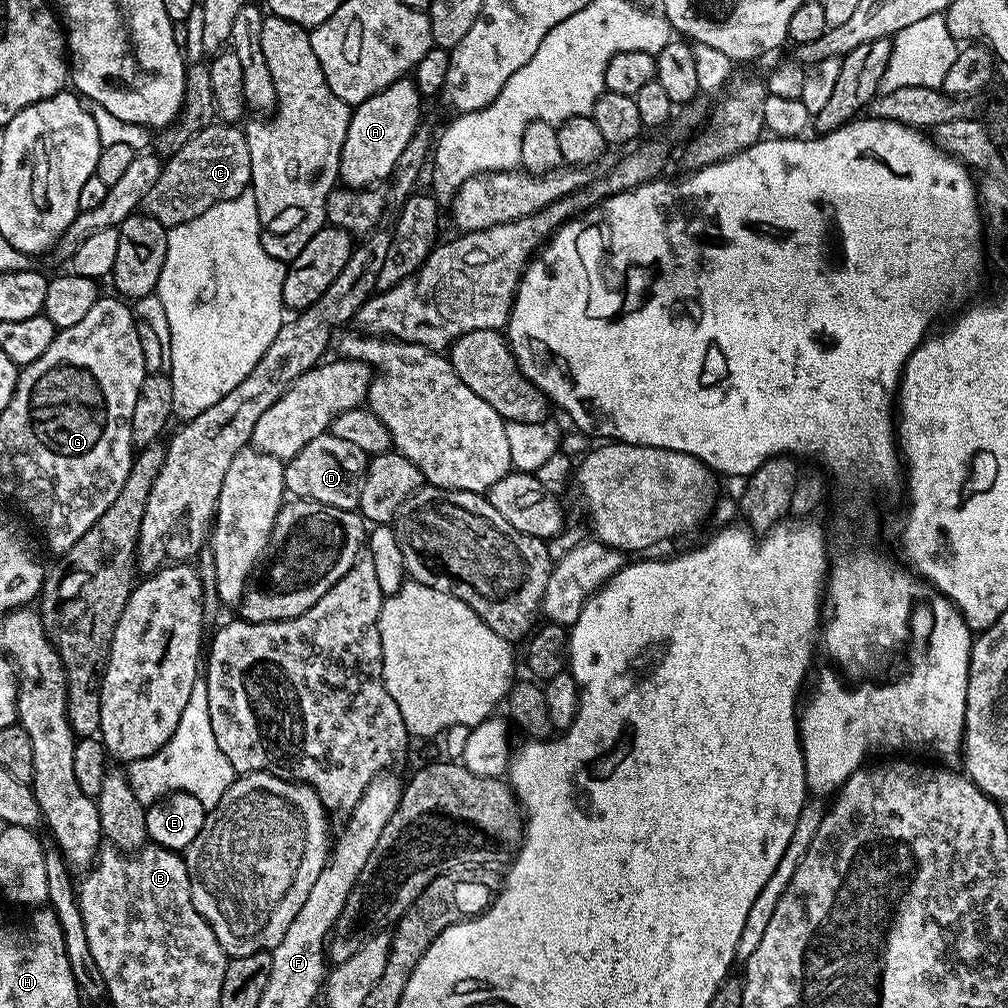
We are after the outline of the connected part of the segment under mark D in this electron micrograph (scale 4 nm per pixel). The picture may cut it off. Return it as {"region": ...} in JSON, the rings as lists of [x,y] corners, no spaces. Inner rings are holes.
{"region":[[[330,434],[319,436],[306,442],[306,446],[285,463],[285,489],[300,500],[313,500],[311,503],[316,506],[357,511],[369,459],[368,453],[358,450],[358,446],[343,438],[334,438]]]}

